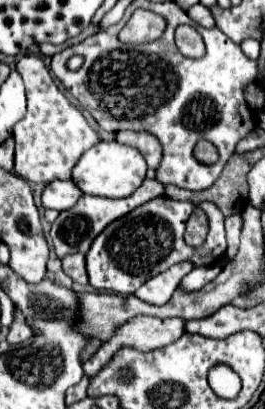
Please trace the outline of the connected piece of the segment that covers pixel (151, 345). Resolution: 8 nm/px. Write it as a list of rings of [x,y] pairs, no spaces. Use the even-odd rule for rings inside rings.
[[[136,317],[134,321],[128,321],[114,333],[110,341],[106,341],[94,357],[90,357],[84,363],[84,375],[94,377],[102,367],[108,365],[110,357],[114,357],[120,349],[130,347],[136,351],[154,351],[160,347],[166,347],[180,339],[184,333],[182,319],[156,319],[156,317]]]

